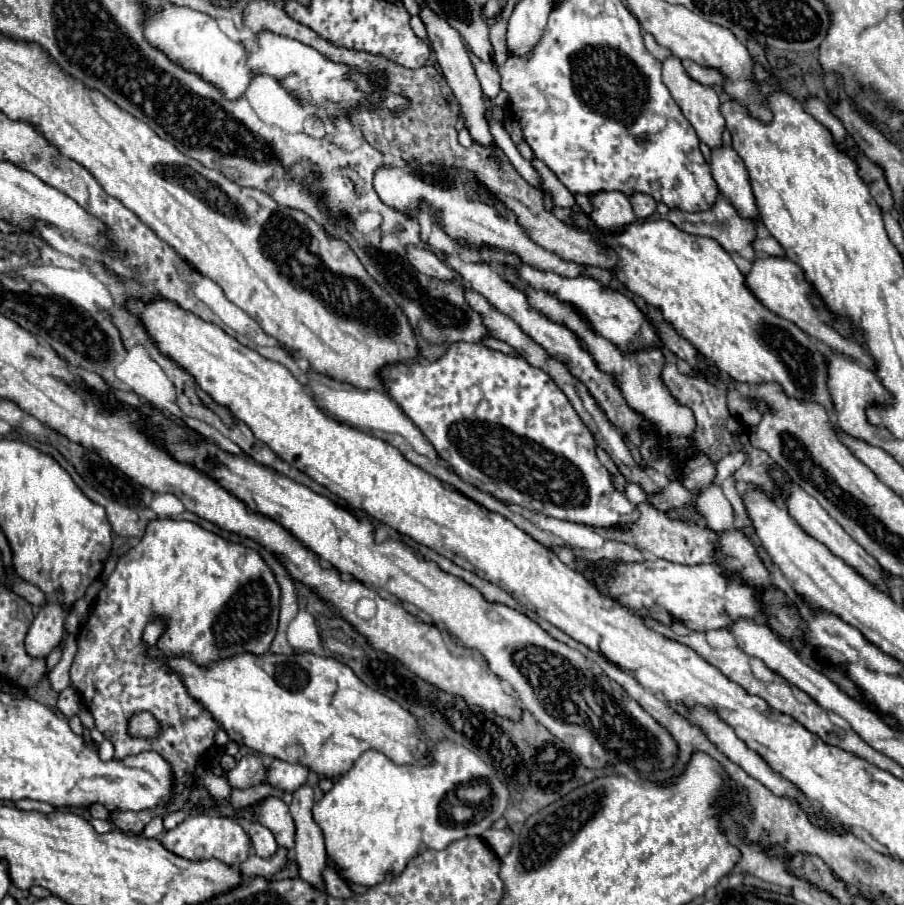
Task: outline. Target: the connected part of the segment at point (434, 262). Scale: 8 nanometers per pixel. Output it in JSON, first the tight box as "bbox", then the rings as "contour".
{"bbox":[407,244,457,280],"contour":[[[407,244],[407,260],[423,274],[427,276],[435,276],[435,278],[441,278],[441,280],[451,280],[455,278],[457,274],[443,262],[439,260],[433,252],[425,250],[425,248],[417,248],[413,244]]]}

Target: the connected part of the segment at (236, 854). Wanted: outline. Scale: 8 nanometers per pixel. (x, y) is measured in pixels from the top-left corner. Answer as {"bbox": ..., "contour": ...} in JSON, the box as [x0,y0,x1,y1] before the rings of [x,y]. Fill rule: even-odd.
{"bbox":[161,812,249,866],"contour":[[[195,812],[189,814],[177,828],[163,832],[161,836],[161,844],[181,856],[187,858],[191,862],[195,860],[211,860],[217,858],[227,866],[233,864],[241,864],[247,856],[249,856],[249,836],[247,832],[241,828],[241,824],[235,818],[227,818],[227,816],[209,816],[205,812]]]}

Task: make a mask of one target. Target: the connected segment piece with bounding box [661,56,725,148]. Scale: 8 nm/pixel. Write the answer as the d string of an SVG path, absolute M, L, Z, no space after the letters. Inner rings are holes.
M669 56L667 60L663 60L663 82L669 88L673 100L677 102L677 106L683 110L685 118L691 122L691 126L695 128L697 136L701 142L705 142L709 148L721 146L721 132L725 128L725 120L719 112L719 96L715 94L715 90L711 86L703 86L697 80L691 80L691 76L687 76L687 70L683 68L681 58L677 56Z

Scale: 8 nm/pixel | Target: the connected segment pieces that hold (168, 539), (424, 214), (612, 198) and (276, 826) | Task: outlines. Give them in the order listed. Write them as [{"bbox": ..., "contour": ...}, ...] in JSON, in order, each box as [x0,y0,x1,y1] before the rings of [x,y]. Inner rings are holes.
[{"bbox":[71,520,279,794],"contour":[[[151,520],[141,542],[131,548],[115,566],[105,586],[97,596],[97,604],[81,626],[77,636],[77,654],[71,666],[71,684],[79,690],[83,704],[95,718],[95,728],[115,746],[115,760],[137,756],[145,750],[155,750],[171,764],[175,794],[183,792],[189,784],[189,776],[207,752],[215,746],[215,734],[219,724],[189,692],[183,688],[183,680],[175,672],[167,672],[163,660],[151,660],[147,656],[147,644],[143,644],[143,628],[151,616],[167,616],[167,632],[159,636],[159,652],[163,656],[191,656],[199,664],[211,664],[211,660],[223,660],[237,656],[239,652],[265,654],[277,632],[279,616],[279,584],[255,550],[247,550],[239,544],[227,542],[221,536],[203,530],[193,522],[177,520]],[[135,710],[149,710],[163,726],[161,736],[155,740],[141,740],[127,736],[127,720]]]},{"bbox":[417,204,433,242],"contour":[[[419,204],[419,216],[417,216],[417,220],[419,220],[419,224],[421,224],[421,240],[427,242],[429,230],[431,230],[431,222],[433,222],[427,204]]]},{"bbox":[591,192,635,232],"contour":[[[597,192],[591,198],[591,218],[601,232],[617,232],[635,222],[629,198],[623,192]]]},{"bbox":[245,798,295,850],"contour":[[[267,798],[261,804],[249,808],[245,814],[245,818],[251,818],[255,822],[261,822],[263,826],[267,826],[277,844],[285,850],[293,850],[293,838],[295,838],[295,824],[293,818],[289,814],[289,808],[283,800],[279,798]]]}]

